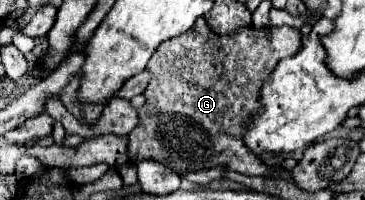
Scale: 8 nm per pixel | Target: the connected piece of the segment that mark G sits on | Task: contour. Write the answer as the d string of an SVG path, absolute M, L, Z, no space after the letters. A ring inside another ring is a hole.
M198 18L194 30L176 36L174 40L166 40L166 44L160 44L158 52L154 52L154 56L150 58L148 70L152 72L152 80L144 92L146 104L138 110L140 122L130 132L130 146L128 146L130 162L138 164L140 160L154 158L180 176L190 170L228 166L246 176L282 176L286 180L292 180L290 172L274 172L272 168L264 166L258 156L250 154L250 150L242 142L242 130L246 128L250 116L254 116L260 108L258 104L260 84L264 84L266 76L270 76L270 72L282 58L294 56L298 48L300 48L300 30L290 26L282 28L248 26L226 36L212 32L206 20ZM224 152L230 152L232 158L236 158L236 164L224 164L222 160Z

